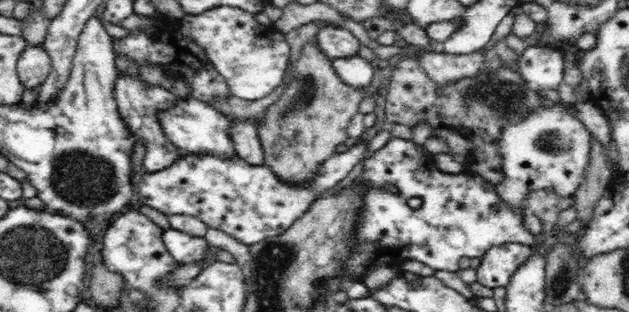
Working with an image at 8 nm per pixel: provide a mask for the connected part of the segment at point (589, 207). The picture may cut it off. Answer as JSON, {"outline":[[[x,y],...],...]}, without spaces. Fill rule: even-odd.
{"outline":[[[590,133],[591,150],[590,161],[586,168],[586,175],[575,193],[577,204],[573,206],[577,220],[583,223],[591,221],[599,198],[610,183],[610,174],[606,150]]]}

